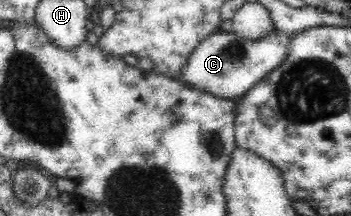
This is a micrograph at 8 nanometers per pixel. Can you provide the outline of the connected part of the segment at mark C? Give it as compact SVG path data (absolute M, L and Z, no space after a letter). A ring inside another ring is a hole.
M275 30L260 40L245 40L233 33L216 32L205 38L189 55L187 66L181 74L183 84L221 98L242 96L287 60L293 38L293 34Z

